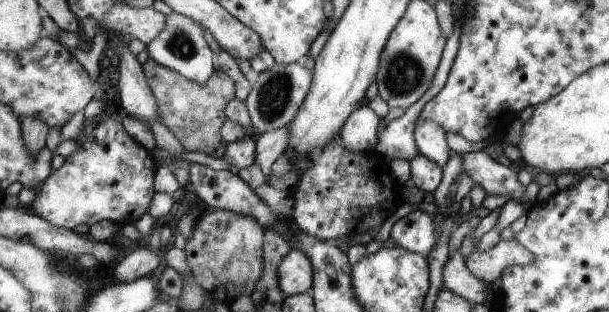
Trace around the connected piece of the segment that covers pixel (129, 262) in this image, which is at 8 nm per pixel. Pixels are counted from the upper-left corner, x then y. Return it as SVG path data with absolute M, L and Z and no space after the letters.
M144 246L131 254L125 254L123 259L114 267L116 283L125 283L142 278L152 273L162 260L154 252L145 250Z

